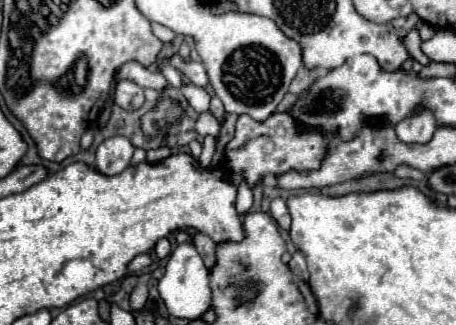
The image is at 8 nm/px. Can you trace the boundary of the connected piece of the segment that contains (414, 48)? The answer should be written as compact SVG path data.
M412 29L412 31L408 31L408 35L406 35L406 39L404 39L404 43L406 43L406 49L408 49L408 53L420 63L420 65L428 65L430 63L430 59L422 53L422 49L420 49L420 39L418 41L414 41L416 39L416 35L418 35L418 31L416 29Z

